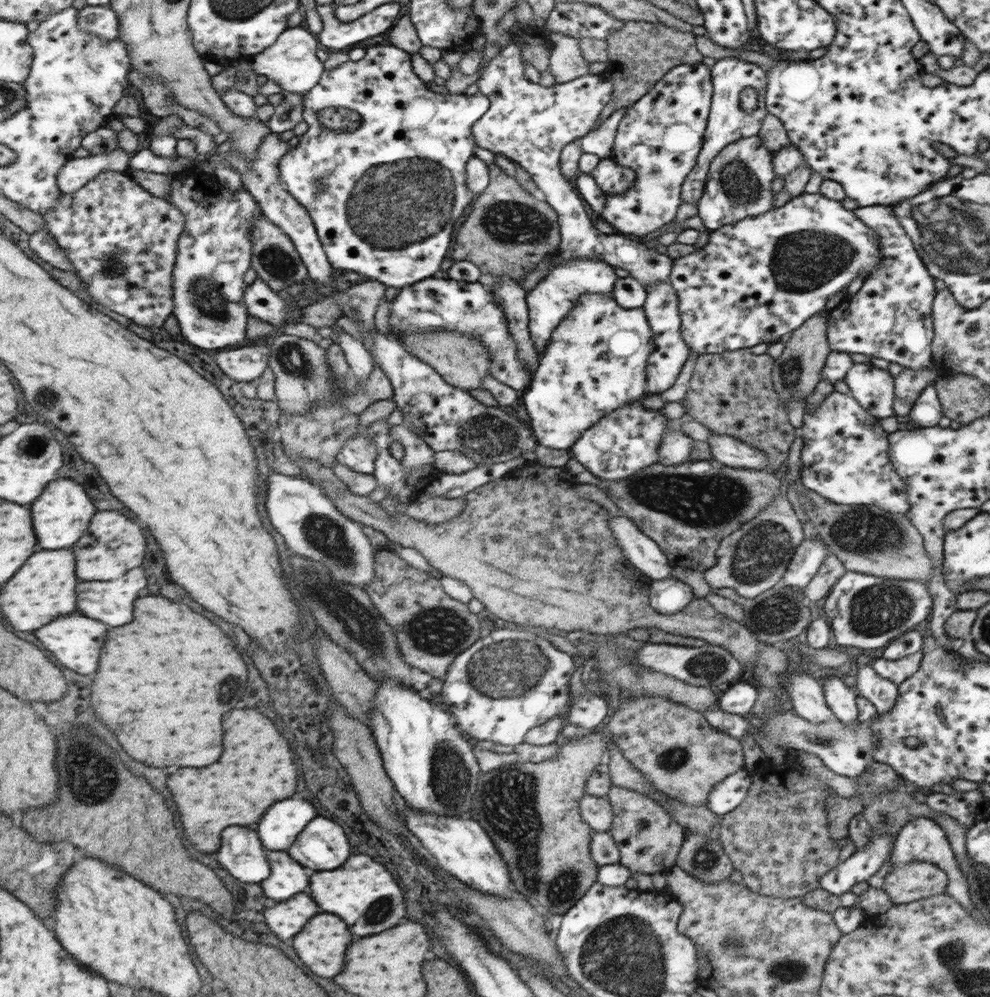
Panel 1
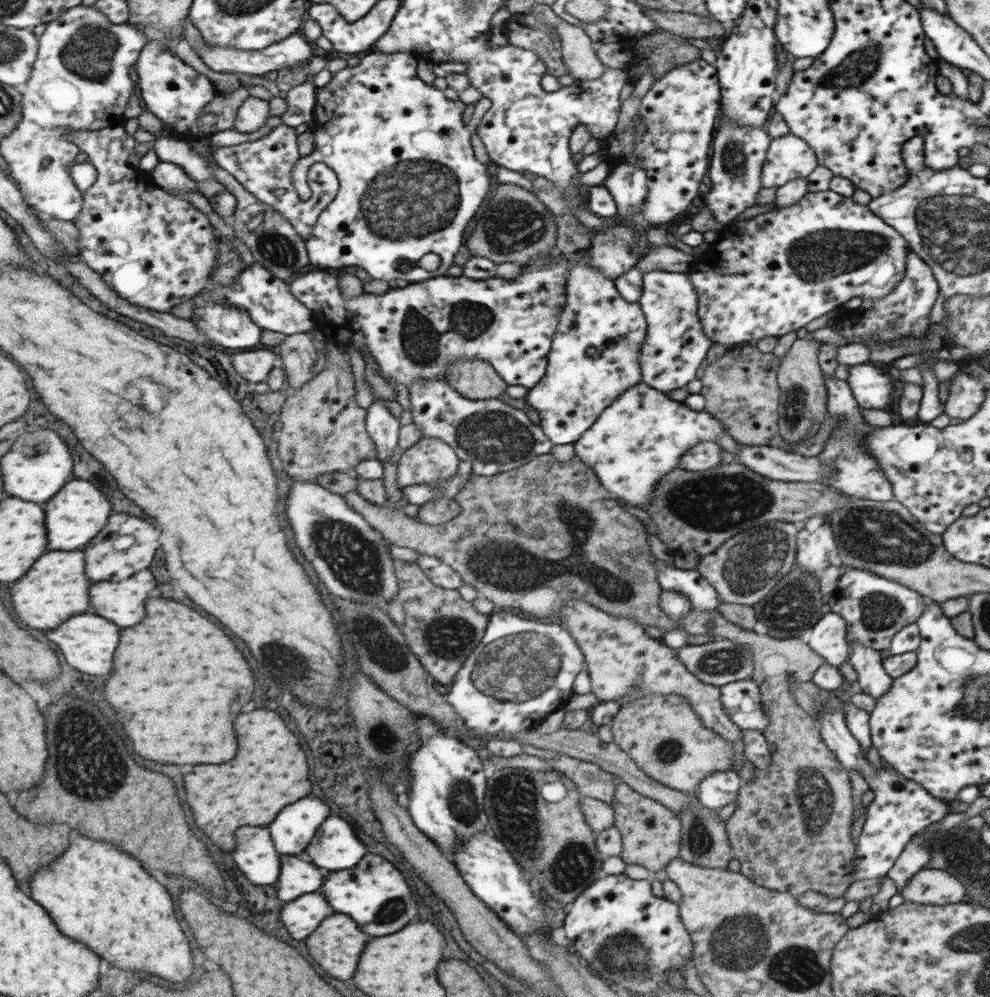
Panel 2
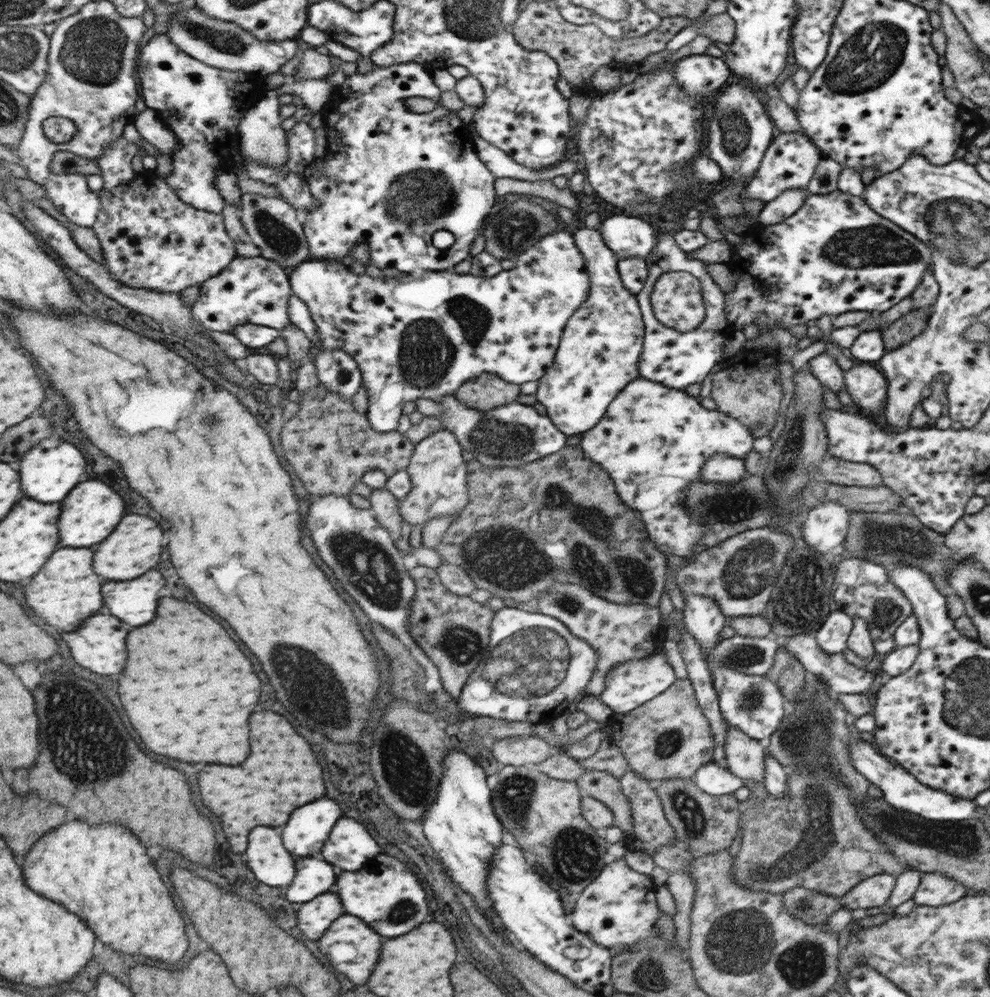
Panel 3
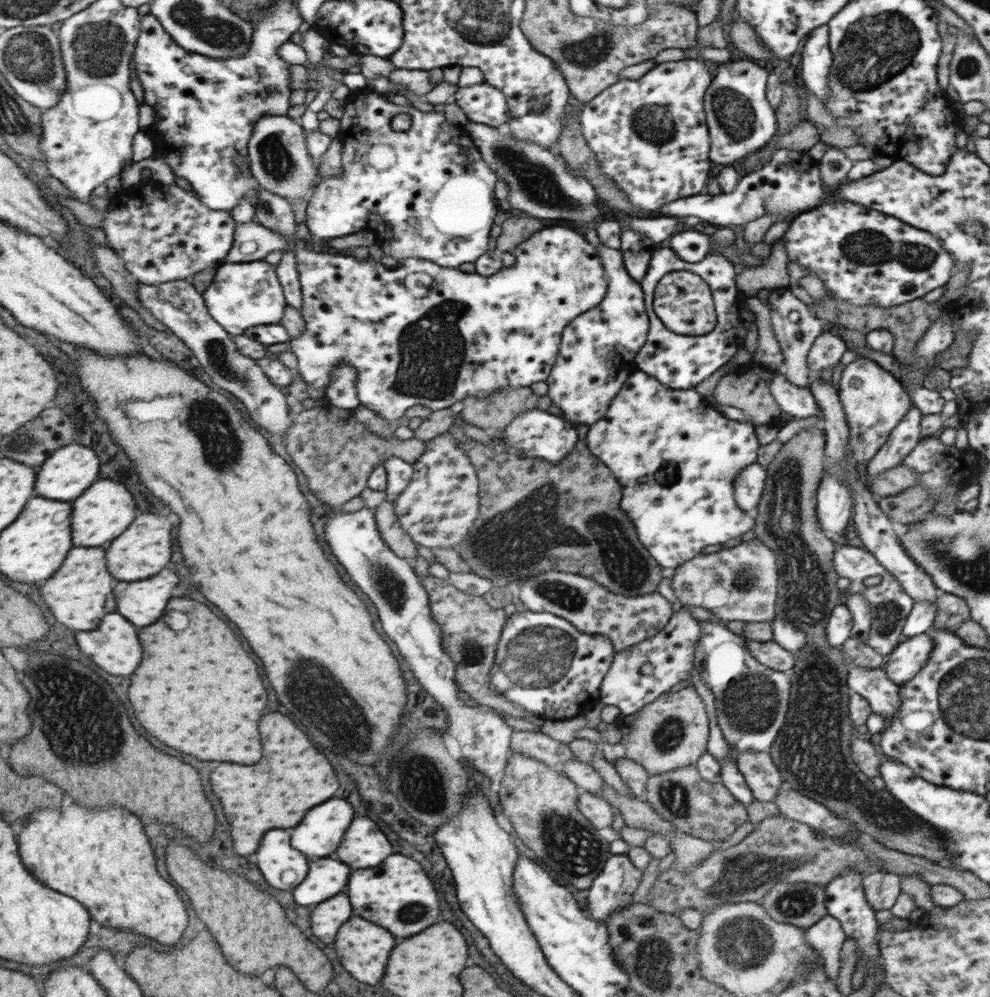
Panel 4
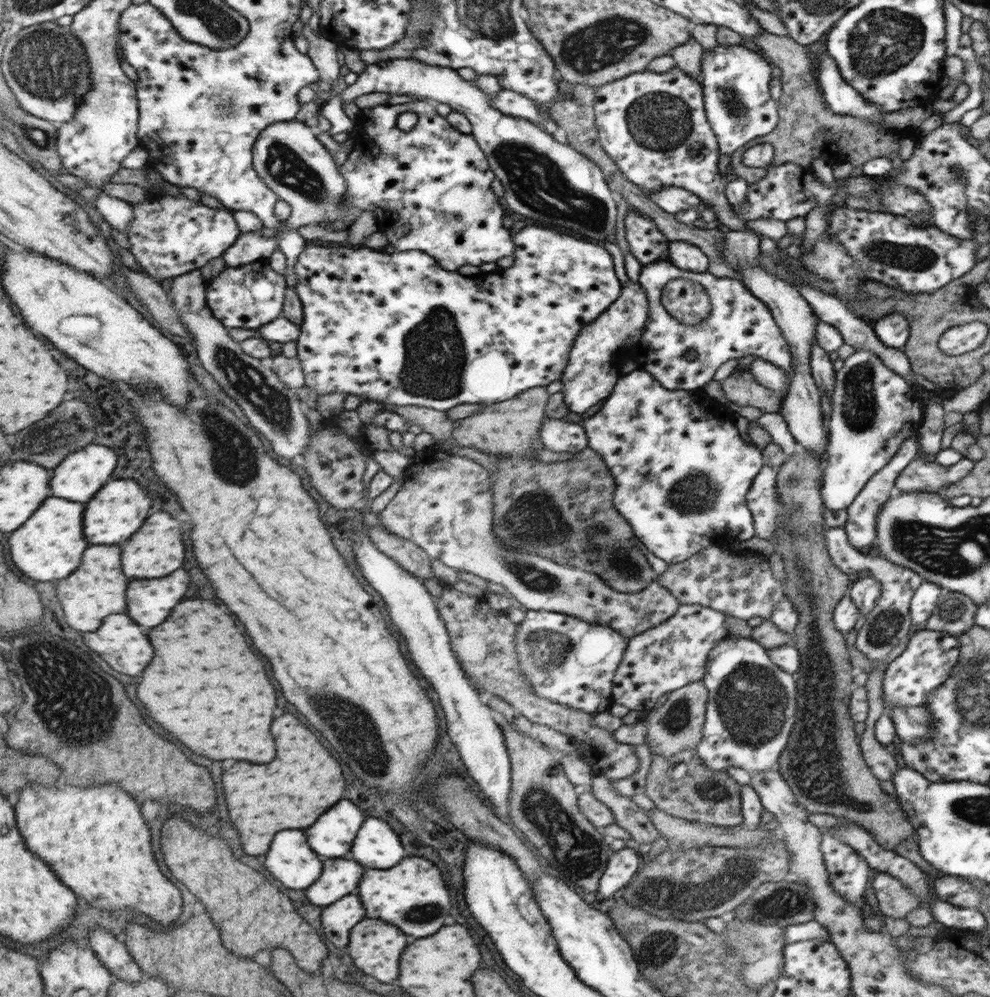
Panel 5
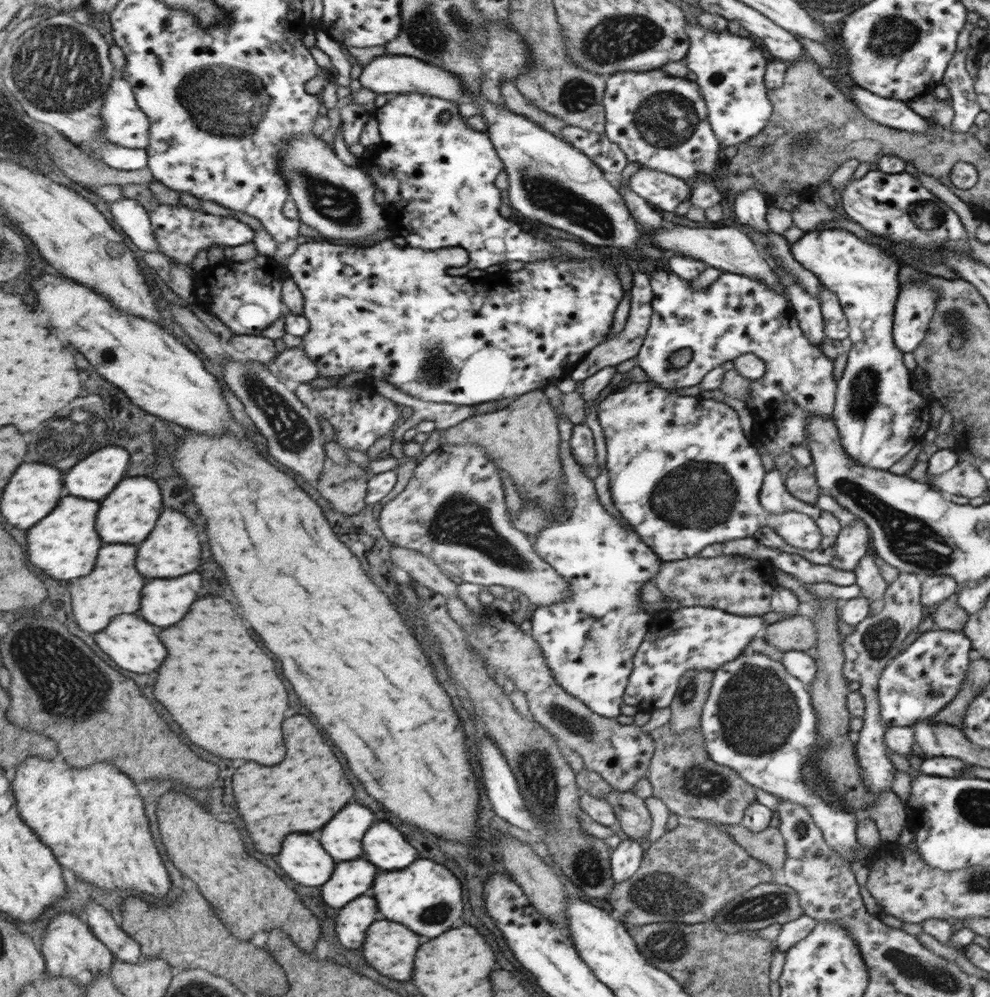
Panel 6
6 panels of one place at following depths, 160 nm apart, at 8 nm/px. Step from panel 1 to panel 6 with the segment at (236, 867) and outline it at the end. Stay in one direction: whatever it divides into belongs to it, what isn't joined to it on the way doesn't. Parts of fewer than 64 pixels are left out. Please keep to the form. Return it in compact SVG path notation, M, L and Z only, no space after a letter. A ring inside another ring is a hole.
M289 834L283 842L283 850L279 854L279 866L285 870L289 878L303 886L323 886L335 870L333 856L321 846L319 836L315 834Z

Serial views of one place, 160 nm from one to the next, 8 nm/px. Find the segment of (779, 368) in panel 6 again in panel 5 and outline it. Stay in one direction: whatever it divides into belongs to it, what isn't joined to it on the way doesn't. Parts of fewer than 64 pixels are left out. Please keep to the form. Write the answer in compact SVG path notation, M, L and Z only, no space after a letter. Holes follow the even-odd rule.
M657 259L641 267L638 283L648 299L649 317L645 326L645 338L641 339L641 346L637 350L636 365L648 371L654 379L661 382L669 390L694 390L703 387L705 376L713 376L726 360L739 359L745 355L758 356L778 366L786 376L784 390L775 394L783 399L788 392L790 378L792 377L792 358L788 351L788 343L780 333L780 327L764 303L753 296L752 292L745 290L739 280L733 278L715 278L709 272L695 272L677 268L669 260ZM683 278L689 282L699 284L710 300L710 311L707 318L697 324L681 324L669 316L661 306L659 296L663 286L669 280ZM692 350L694 357L686 360L687 351Z

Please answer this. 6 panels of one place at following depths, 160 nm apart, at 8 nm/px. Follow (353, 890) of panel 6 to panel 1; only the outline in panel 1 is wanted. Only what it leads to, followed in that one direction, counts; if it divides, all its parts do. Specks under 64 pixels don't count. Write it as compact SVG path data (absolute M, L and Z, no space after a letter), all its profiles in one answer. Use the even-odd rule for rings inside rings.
M267 850L269 862L271 862L271 876L260 882L260 886L265 890L265 894L273 900L289 900L299 892L305 892L309 882L307 870L295 862L287 852L271 852Z

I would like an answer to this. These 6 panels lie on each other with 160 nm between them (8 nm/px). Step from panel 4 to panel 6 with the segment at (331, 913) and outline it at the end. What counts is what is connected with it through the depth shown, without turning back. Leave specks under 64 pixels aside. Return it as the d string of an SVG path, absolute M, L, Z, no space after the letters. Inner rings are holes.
M369 896L357 898L357 902L349 902L339 911L337 917L336 934L340 944L349 949L357 949L363 942L365 928L377 920L377 906L375 900Z

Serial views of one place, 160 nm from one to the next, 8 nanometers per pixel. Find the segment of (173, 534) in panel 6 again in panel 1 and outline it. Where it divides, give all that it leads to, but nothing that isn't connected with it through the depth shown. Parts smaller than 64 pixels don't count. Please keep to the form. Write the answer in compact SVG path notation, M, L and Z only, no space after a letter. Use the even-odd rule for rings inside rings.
M109 510L99 512L97 518L93 518L89 530L85 532L85 538L81 538L79 546L73 546L77 554L77 576L81 580L115 580L125 576L129 570L143 564L147 556L147 538L143 534L143 528L139 522L129 520L121 512Z

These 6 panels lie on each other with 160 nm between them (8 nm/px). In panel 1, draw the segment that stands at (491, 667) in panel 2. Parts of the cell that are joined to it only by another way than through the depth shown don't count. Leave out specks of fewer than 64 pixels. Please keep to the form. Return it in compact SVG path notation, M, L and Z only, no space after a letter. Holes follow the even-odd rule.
M493 627L490 631L464 653L457 654L442 680L441 700L449 706L465 734L475 740L515 746L522 742L527 730L565 711L565 722L581 727L583 732L600 727L607 704L586 693L571 701L567 684L575 666L565 652L555 650L547 640L525 630Z

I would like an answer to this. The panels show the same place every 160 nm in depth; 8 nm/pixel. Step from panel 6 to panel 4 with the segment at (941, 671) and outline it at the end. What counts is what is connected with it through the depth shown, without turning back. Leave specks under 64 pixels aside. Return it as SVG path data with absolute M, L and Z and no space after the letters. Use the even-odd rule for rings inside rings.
M927 632L905 640L892 654L887 655L884 669L887 678L897 686L903 686L905 681L920 673L925 662L929 662L929 654L932 652L933 639Z

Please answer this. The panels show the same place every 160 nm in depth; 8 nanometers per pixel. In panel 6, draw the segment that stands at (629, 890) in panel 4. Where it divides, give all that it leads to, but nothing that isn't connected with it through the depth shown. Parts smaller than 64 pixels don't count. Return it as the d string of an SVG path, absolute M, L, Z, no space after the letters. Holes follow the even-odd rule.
M626 839L620 841L618 845L611 850L609 857L609 870L613 882L619 883L631 877L633 872L640 868L641 858L644 858L641 846L635 839Z

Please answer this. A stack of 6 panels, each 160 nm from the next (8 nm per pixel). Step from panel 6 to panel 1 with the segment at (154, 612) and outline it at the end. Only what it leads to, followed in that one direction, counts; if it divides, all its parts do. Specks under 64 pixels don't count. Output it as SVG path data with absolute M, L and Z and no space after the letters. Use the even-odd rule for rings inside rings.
M145 568L131 570L125 578L111 582L81 582L77 586L79 610L107 626L125 626L133 622L133 606L143 588L147 588Z

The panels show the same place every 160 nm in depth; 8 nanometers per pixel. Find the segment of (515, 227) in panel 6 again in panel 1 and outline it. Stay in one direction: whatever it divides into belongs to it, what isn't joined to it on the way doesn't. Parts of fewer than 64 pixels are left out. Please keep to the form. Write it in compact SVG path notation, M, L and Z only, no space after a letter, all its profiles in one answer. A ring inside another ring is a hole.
M372 45L365 49L364 56L357 61L346 61L331 70L326 70L319 79L318 85L304 94L304 121L308 124L308 130L299 138L300 143L292 150L289 150L283 160L281 160L281 177L287 184L290 193L303 204L315 223L316 231L323 243L329 262L333 268L351 270L357 274L363 274L373 280L383 284L385 287L403 288L414 283L424 281L429 276L435 276L439 262L449 250L451 244L451 232L453 224L457 218L463 214L463 210L471 202L471 191L465 187L465 162L471 156L471 148L475 146L469 130L481 116L488 110L490 103L484 94L477 91L475 94L465 93L443 95L428 89L420 77L412 70L411 55L408 51L401 50L400 47L388 45ZM333 107L343 107L354 110L361 116L361 124L353 130L347 132L335 132L322 125L318 112L320 110Z

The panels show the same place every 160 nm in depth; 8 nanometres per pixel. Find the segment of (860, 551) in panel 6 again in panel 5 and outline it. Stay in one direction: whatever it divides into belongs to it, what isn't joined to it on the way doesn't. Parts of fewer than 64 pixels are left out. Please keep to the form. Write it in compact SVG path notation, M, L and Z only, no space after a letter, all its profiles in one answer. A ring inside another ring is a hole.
M911 433L902 442L899 449L896 450L893 458L889 459L885 465L869 477L869 480L864 484L864 488L861 489L859 494L856 494L856 498L852 501L852 504L845 510L846 521L842 527L848 537L850 545L853 545L858 551L863 546L875 543L876 521L878 514L880 514L880 508L882 508L882 504L890 496L896 496L898 494L898 491L894 489L895 480L898 477L898 473L915 457L915 450L917 450L916 435Z

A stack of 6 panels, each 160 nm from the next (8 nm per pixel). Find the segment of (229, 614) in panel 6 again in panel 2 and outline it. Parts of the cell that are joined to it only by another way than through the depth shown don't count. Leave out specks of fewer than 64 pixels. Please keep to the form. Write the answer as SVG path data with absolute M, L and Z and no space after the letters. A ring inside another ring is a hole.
M149 598L145 622L121 632L113 674L105 684L105 696L113 708L117 712L123 708L121 714L133 714L125 730L135 750L143 758L165 764L223 764L233 760L239 752L233 722L253 694L255 678L251 666L223 628L197 610L165 598Z

